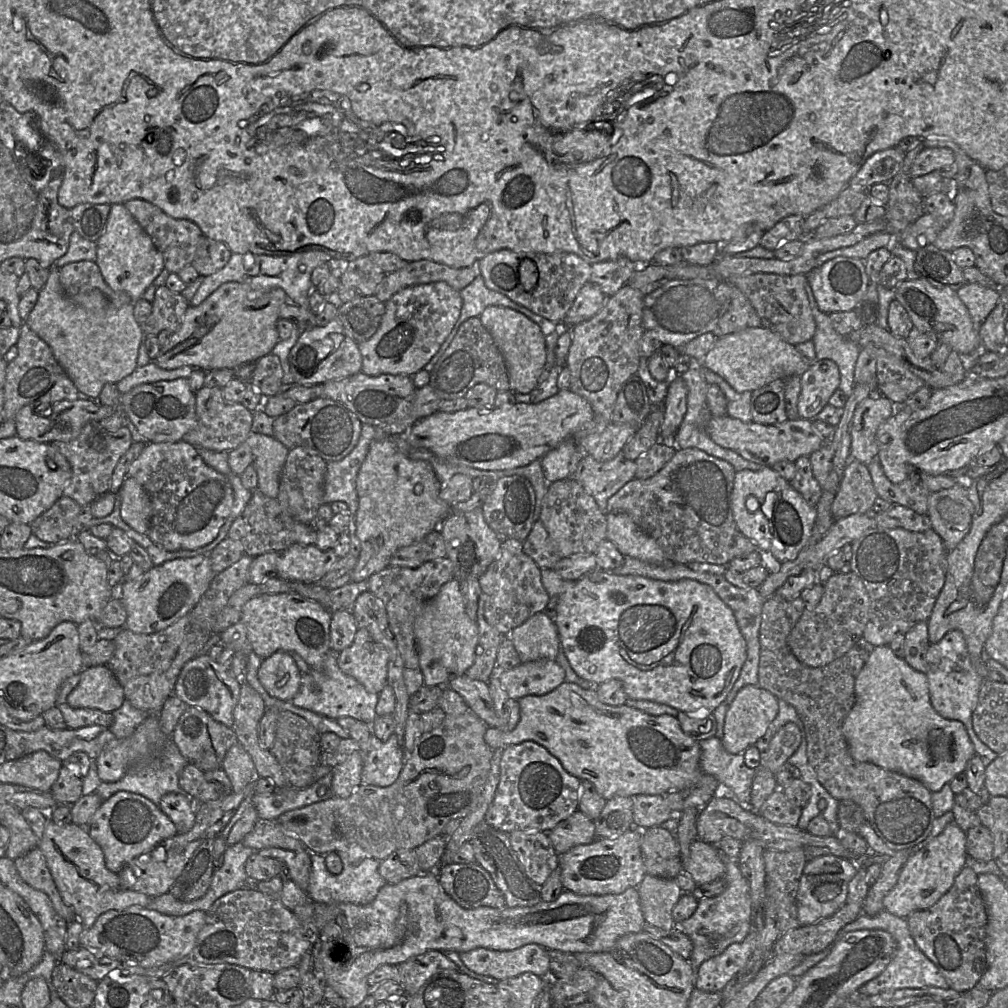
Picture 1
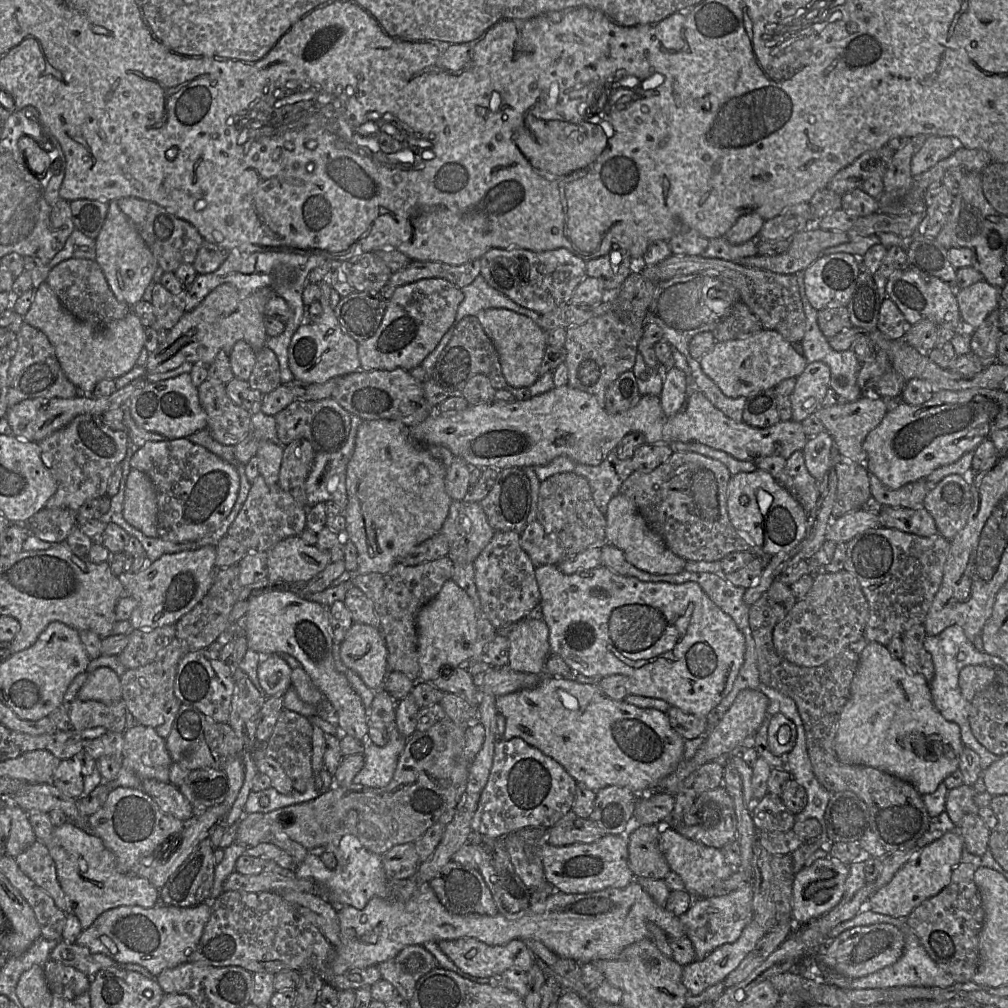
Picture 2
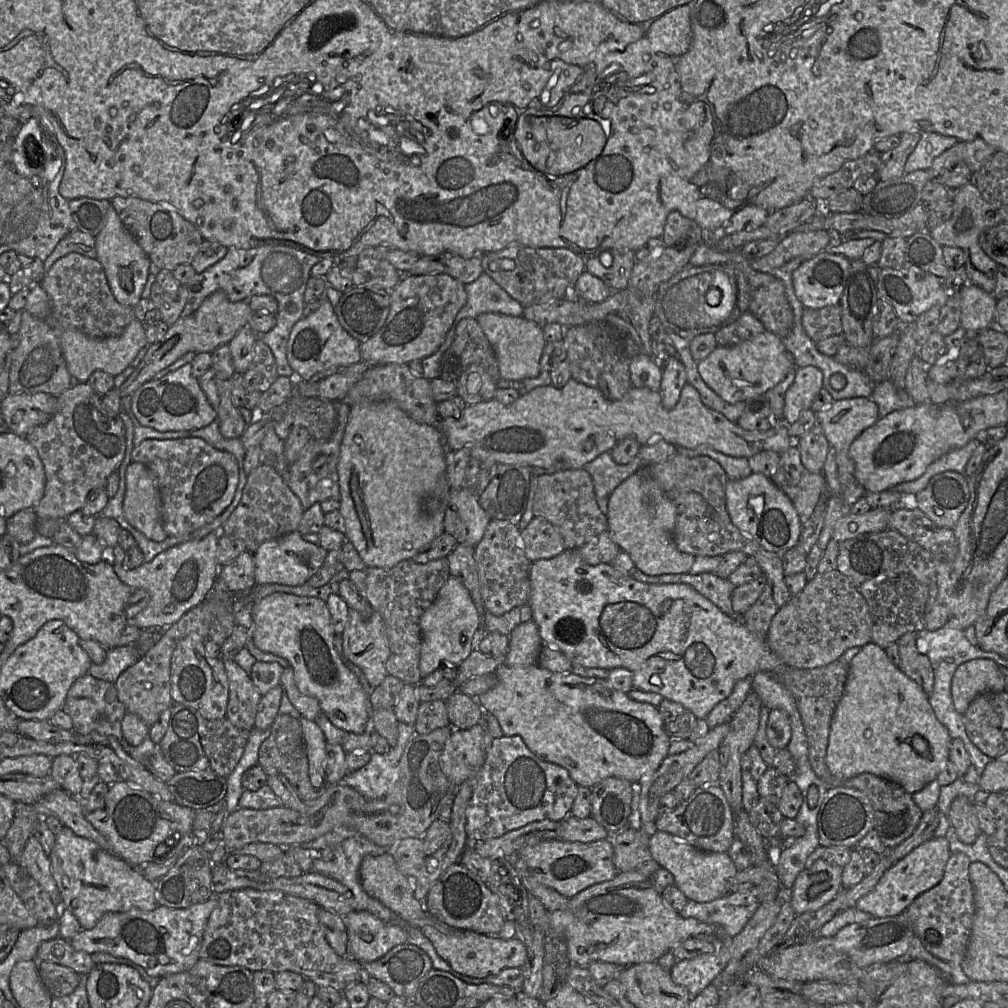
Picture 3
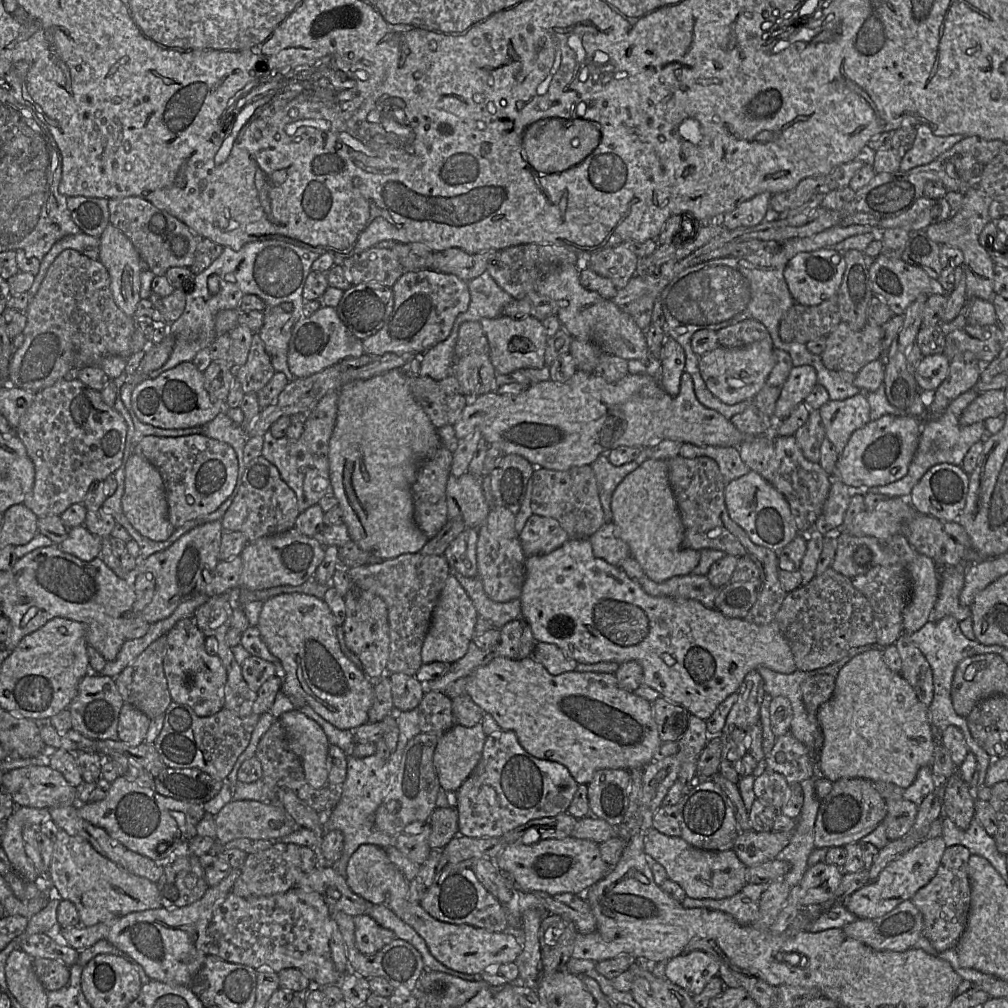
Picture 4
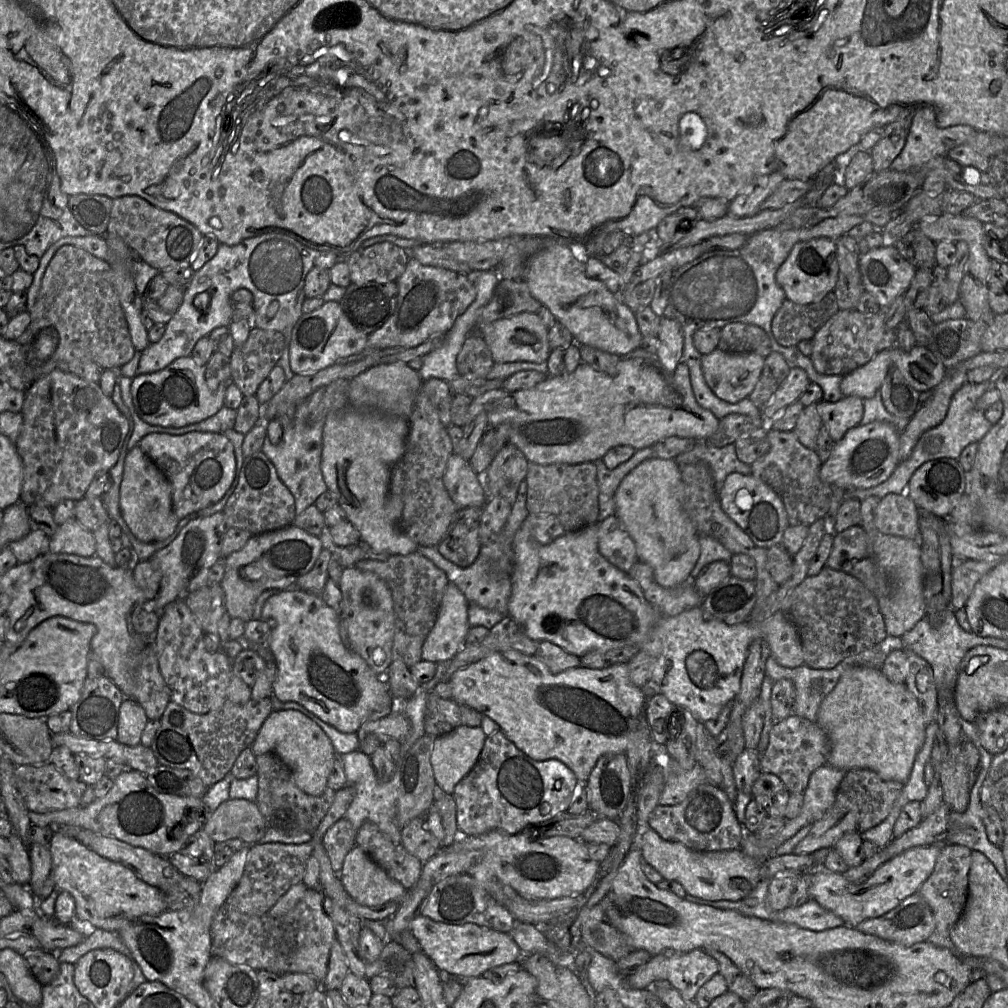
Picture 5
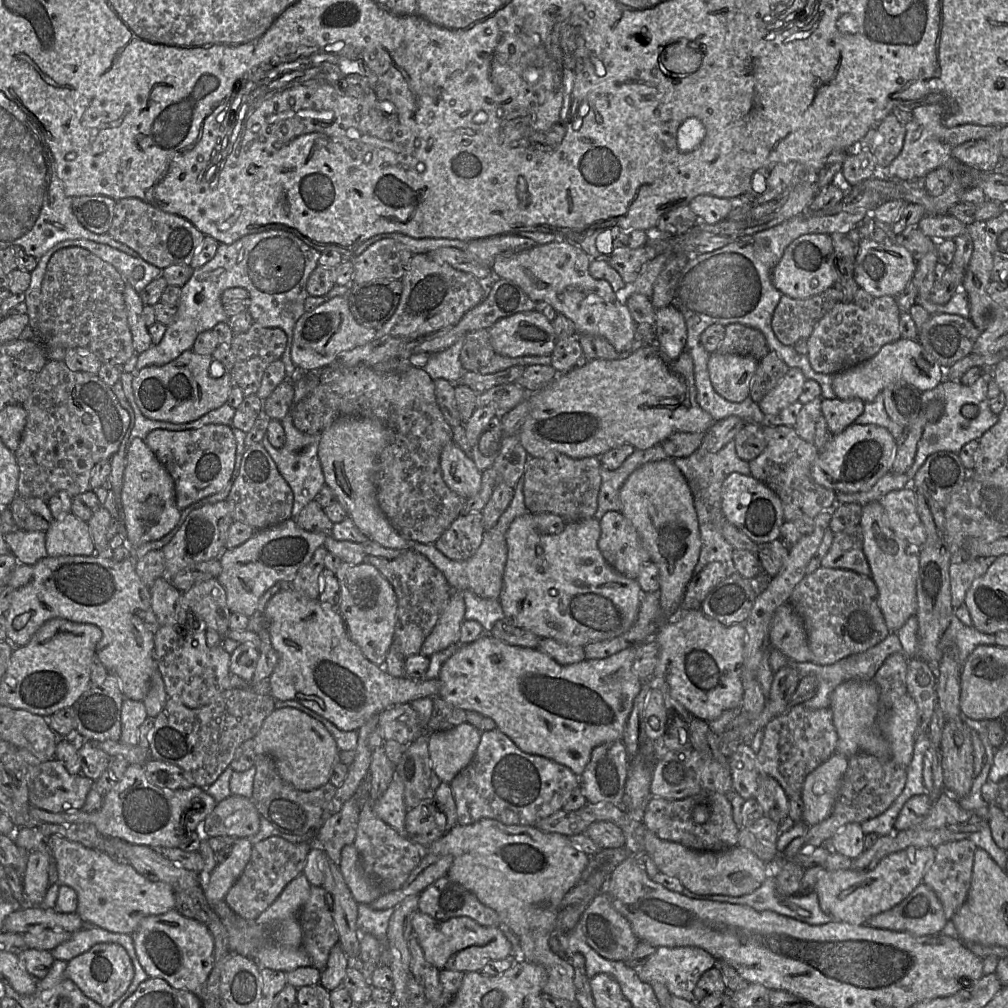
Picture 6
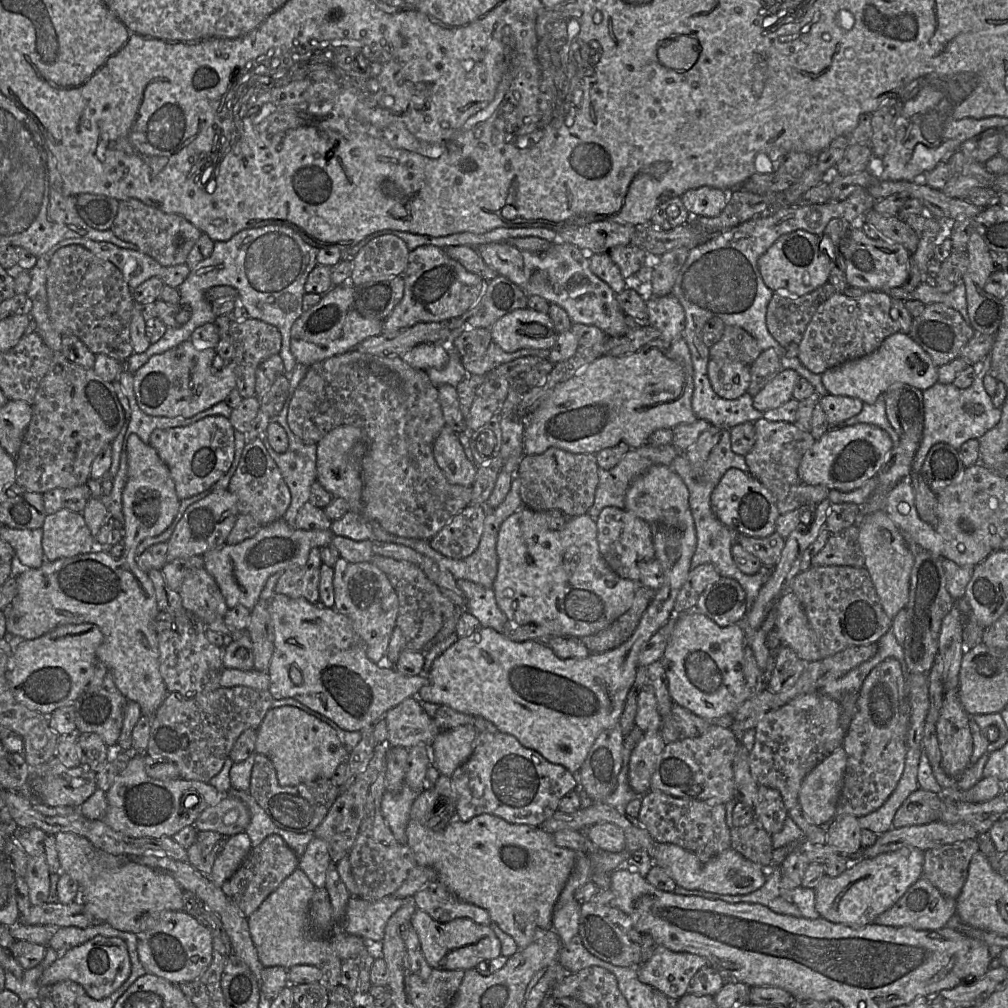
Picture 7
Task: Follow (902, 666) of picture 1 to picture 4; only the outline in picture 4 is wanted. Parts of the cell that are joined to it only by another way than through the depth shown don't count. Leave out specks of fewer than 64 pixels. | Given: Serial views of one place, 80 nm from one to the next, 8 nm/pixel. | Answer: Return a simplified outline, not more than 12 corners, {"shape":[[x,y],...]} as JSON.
{"shape":[[881,648],[840,669],[815,718],[819,770],[906,789],[937,744]]}

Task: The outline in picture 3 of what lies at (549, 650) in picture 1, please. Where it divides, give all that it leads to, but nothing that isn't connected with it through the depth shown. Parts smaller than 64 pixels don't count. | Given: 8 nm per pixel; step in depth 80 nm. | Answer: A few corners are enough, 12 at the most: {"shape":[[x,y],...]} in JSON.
{"shape":[[533,620],[509,635],[508,666],[538,664],[543,641]]}

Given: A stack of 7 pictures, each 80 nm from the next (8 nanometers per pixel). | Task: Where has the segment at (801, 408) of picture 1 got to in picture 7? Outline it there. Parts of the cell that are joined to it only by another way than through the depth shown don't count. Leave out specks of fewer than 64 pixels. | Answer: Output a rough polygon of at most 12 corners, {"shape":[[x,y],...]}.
{"shape":[[784,369],[753,397],[765,412],[793,398],[801,376]]}

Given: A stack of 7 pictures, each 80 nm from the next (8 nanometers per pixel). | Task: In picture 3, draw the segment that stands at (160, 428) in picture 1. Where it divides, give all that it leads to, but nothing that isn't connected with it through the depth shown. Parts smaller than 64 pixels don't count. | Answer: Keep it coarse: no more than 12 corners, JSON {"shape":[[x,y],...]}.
{"shape":[[187,363],[132,395],[138,422],[160,432],[217,418]]}

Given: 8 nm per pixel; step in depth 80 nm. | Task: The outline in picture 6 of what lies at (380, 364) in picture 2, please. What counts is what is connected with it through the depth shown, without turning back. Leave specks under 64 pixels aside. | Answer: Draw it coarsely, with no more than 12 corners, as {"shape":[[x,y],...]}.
{"shape":[[414,254],[378,337],[456,325],[486,296],[472,274]]}

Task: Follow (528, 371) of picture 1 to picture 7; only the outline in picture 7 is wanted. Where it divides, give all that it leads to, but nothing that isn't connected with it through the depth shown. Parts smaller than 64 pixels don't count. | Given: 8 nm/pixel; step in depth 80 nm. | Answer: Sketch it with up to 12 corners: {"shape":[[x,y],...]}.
{"shape":[[529,307],[490,331],[506,352],[550,350],[558,335],[548,313]]}

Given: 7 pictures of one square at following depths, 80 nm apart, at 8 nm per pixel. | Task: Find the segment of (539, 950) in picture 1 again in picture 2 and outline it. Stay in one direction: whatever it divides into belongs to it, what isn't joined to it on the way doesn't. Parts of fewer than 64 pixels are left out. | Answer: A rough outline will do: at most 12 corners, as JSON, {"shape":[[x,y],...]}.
{"shape":[[476,938],[438,947],[462,971],[490,978],[536,962],[522,940],[491,946]]}

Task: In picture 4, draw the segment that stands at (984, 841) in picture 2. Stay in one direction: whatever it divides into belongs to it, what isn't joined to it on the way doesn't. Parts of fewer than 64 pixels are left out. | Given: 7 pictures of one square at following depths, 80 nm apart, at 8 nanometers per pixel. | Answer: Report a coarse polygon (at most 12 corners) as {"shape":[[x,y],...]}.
{"shape":[[959,768],[945,782],[943,817],[969,828],[975,801]]}

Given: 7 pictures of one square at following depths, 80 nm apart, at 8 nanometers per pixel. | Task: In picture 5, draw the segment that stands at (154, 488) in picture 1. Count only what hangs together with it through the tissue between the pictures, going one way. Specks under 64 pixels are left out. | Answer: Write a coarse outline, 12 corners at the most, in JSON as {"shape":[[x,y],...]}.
{"shape":[[150,433],[137,445],[170,482],[179,520],[233,483],[223,433]]}

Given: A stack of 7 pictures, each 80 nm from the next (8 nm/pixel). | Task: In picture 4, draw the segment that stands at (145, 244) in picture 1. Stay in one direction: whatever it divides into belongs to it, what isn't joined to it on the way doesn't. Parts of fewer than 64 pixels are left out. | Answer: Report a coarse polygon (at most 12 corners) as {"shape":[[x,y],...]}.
{"shape":[[111,223],[99,240],[114,301],[133,317],[142,259]]}

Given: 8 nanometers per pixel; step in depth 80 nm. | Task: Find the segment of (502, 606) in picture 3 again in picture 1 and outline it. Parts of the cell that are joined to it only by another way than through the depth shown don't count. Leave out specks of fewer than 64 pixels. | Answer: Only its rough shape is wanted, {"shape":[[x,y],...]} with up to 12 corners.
{"shape":[[501,542],[478,578],[487,622],[504,636],[546,610],[541,569]]}

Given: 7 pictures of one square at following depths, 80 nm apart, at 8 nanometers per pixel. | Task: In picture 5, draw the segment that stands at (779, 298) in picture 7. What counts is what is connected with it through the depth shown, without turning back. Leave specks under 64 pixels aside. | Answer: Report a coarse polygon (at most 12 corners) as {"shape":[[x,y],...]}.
{"shape":[[834,291],[819,302],[786,298],[772,321],[779,344],[812,339],[840,310]]}

